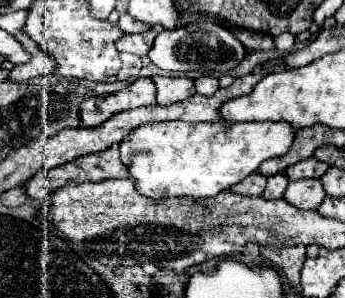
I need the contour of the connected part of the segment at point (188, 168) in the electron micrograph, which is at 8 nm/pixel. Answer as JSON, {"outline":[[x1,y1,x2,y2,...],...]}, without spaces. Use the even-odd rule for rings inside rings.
{"outline":[[282,121,242,123,228,125,226,129,218,123,146,123,122,139,120,159,128,167,128,177,134,181,136,191,144,197,162,199,184,195,210,199,246,179,262,161,286,153,290,149,290,141,294,141,294,129,290,129,290,125,282,125]]}

